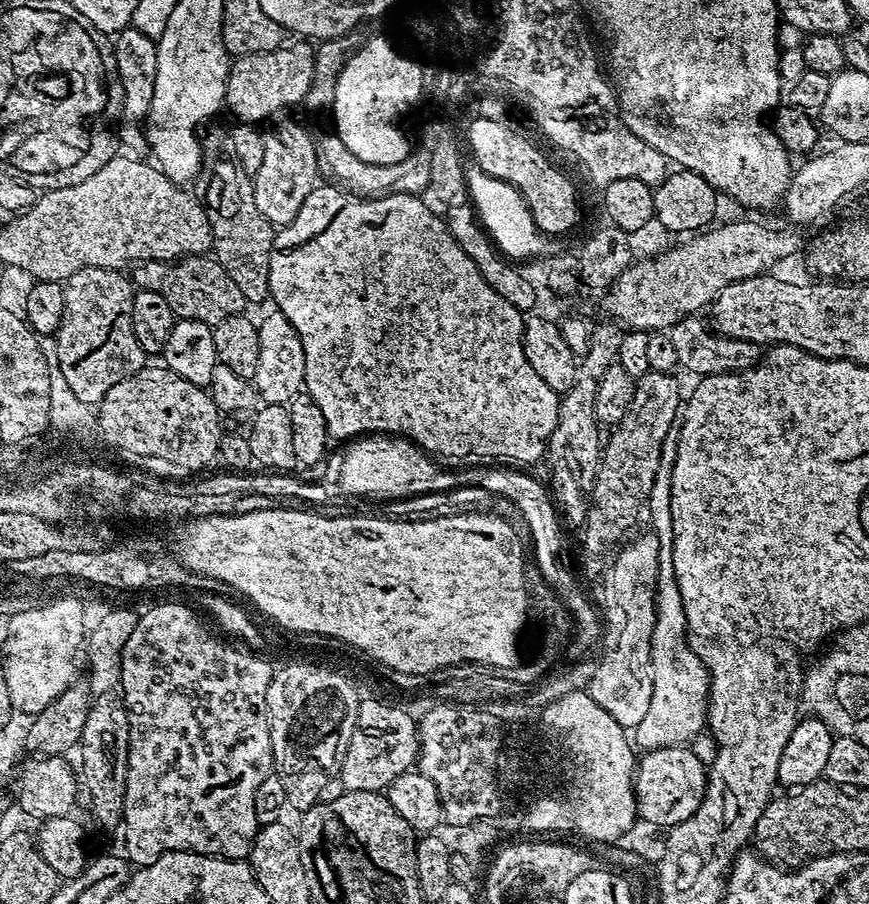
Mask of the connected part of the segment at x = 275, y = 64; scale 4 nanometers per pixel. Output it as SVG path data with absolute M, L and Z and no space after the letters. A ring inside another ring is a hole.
M289 43L269 52L237 56L231 61L224 102L237 121L256 126L261 123L259 120L271 121L276 113L295 109L295 104L303 105L314 78L314 48L311 43L300 43L304 44Z

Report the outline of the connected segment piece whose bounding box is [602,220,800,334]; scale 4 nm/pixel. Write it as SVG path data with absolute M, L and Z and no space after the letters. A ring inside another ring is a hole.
M736 220L733 224L724 224L721 228L709 227L699 234L693 235L685 244L664 252L661 256L652 256L649 260L638 259L632 262L627 270L612 283L603 293L604 308L613 321L619 322L625 329L639 330L649 334L657 330L668 330L684 317L699 313L699 308L707 309L715 301L722 290L739 280L767 273L776 264L776 260L784 260L792 256L800 248L799 231L775 232L756 220Z

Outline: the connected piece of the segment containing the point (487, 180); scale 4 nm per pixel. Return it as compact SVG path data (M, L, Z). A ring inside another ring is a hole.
M473 167L468 172L468 194L480 217L481 224L488 229L489 236L492 237L496 247L504 253L505 257L544 255L547 257L549 255L549 241L544 233L537 228L518 189L511 188L506 182L502 182L498 178L488 176L478 167Z

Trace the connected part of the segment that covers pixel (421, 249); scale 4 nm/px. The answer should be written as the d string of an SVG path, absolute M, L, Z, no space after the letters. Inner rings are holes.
M317 186L302 202L302 210L294 222L283 225L272 236L270 254L270 290L268 291L275 311L290 318L290 326L298 330L302 338L302 350L306 350L306 378L304 386L310 398L318 402L318 410L326 417L326 430L333 441L351 441L369 434L391 434L411 440L419 448L440 456L464 456L473 452L476 456L507 456L517 460L517 465L532 464L545 455L548 439L558 422L560 396L534 374L530 362L526 362L524 349L525 313L518 311L506 298L502 298L482 278L478 266L466 258L466 250L454 242L447 223L440 220L420 200L412 196L384 194L377 199L360 199L331 186Z

